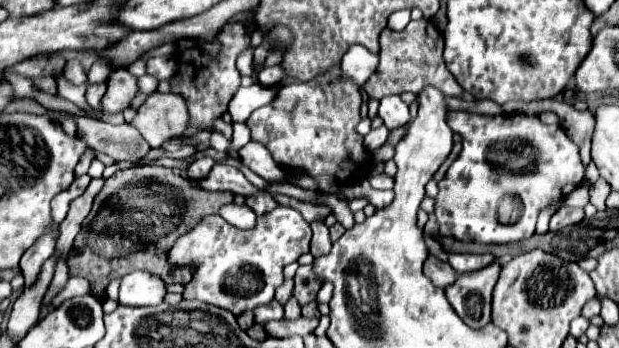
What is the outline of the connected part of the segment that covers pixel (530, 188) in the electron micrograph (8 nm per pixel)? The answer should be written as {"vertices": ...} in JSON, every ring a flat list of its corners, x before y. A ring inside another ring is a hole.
{"vertices":[[449,112,447,124,461,136,461,154,439,182,439,196,435,198,435,216,439,222,439,234,461,242,483,242,483,244,511,244,531,238,535,234,537,214,553,202,559,202,573,188,583,182,585,168,579,158,579,148,565,134,559,124,545,126,537,116,503,114,503,116,481,116,471,112],[501,198,517,198,523,210,517,214,499,214]]}

